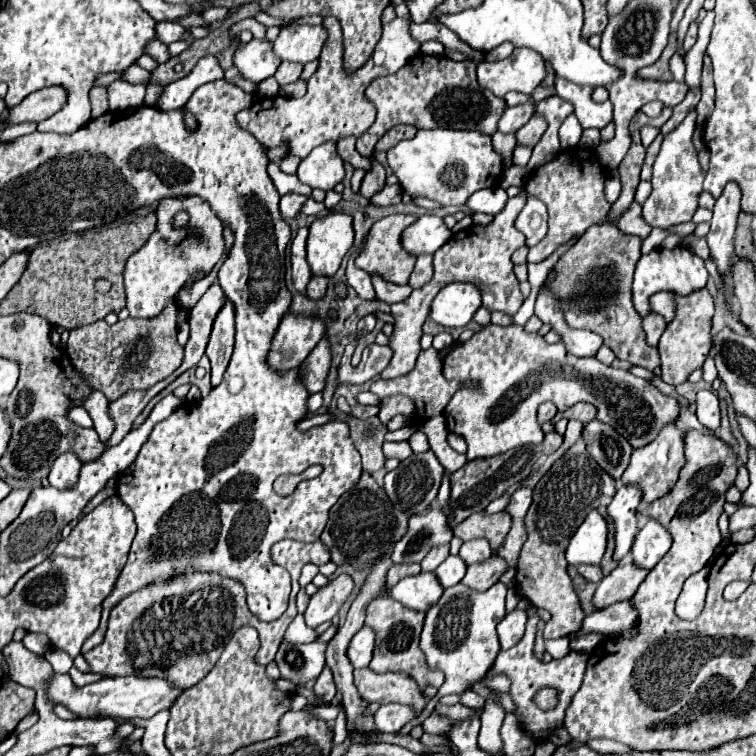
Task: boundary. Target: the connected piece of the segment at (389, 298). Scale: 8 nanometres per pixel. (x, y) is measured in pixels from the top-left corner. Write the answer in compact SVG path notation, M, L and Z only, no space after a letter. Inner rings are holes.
M370 276L372 280L372 286L376 290L376 296L388 304L394 304L394 302L402 302L408 298L408 294L412 292L412 288L406 284L406 286L394 286L390 282L384 282L382 278L378 276Z

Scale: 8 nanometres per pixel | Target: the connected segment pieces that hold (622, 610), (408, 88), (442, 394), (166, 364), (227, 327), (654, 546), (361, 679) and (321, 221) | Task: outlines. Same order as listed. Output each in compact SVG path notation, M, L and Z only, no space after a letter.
M624 600L624 602L612 604L604 610L596 610L594 614L586 616L582 628L578 632L570 634L570 638L576 640L580 634L590 634L590 632L596 632L596 634L622 632L622 630L632 628L634 622L636 622L636 612L632 610L630 600Z
M414 56L396 74L376 78L366 88L366 100L376 108L376 122L356 140L356 150L366 158L372 156L374 144L392 126L412 124L416 128L478 130L492 136L506 110L506 102L502 98L496 98L490 92L480 92L476 82L476 64L472 60L454 62L446 56Z
M428 348L422 350L418 356L418 362L414 366L414 370L402 378L394 378L394 380L376 380L370 386L370 392L374 392L380 402L388 396L394 394L404 394L414 402L414 414L412 414L412 424L422 424L424 420L432 418L432 416L440 416L446 408L446 404L450 402L450 398L454 396L454 392L458 390L458 382L450 382L442 376L442 360L438 358L438 350L436 348Z
M172 302L152 320L126 318L112 326L100 320L90 326L74 328L70 332L66 352L92 390L102 392L108 400L116 400L130 390L148 390L182 364L184 354L182 346L176 342L176 332L176 304Z
M226 300L224 308L220 308L214 320L210 342L206 348L206 356L210 358L210 364L212 364L212 386L220 384L222 374L230 362L230 356L234 350L234 334L236 334L234 304Z
M648 522L638 534L636 534L636 540L632 544L632 562L638 566L638 568L654 568L660 558L668 552L672 544L672 538L670 538L670 532L660 526L658 522Z
M370 668L354 670L354 684L366 702L408 704L420 716L428 704L418 684L408 674L376 674Z
M330 212L310 224L308 234L308 264L314 276L332 278L340 268L344 254L352 248L354 228L352 218L342 212Z

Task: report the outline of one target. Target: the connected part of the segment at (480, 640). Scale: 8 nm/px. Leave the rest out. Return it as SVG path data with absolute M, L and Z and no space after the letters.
M496 582L486 592L476 592L456 584L444 590L438 604L426 612L420 650L424 652L428 668L440 670L446 676L438 694L464 694L490 670L500 652L496 624L506 616L506 592L508 588L502 582Z

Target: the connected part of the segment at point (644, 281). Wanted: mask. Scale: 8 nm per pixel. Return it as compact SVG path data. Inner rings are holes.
M676 246L674 250L656 250L650 254L640 256L638 264L636 264L636 272L634 272L634 286L632 286L632 294L634 294L634 306L638 310L640 316L646 316L650 312L648 306L648 298L654 292L660 290L674 290L678 294L690 294L698 288L704 288L708 280L708 272L704 268L704 262L700 256L696 256L694 252L690 252L684 246Z

